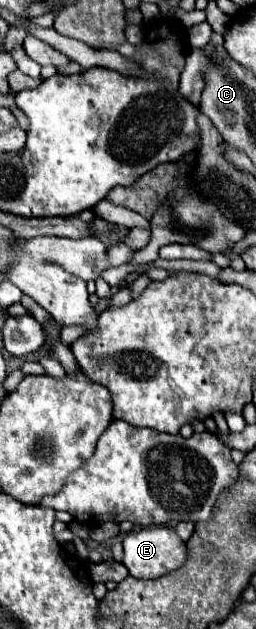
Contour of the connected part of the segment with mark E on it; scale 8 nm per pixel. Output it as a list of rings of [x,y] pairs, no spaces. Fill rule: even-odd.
[[[147,526],[131,530],[123,536],[123,564],[133,578],[161,578],[185,562],[185,542],[167,526]]]

